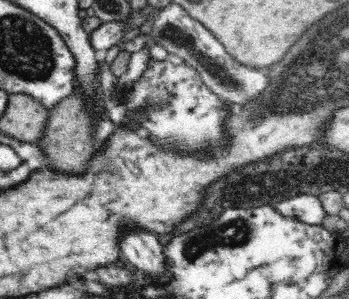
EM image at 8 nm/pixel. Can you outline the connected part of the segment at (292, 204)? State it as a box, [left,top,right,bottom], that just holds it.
[273,194,326,224]

